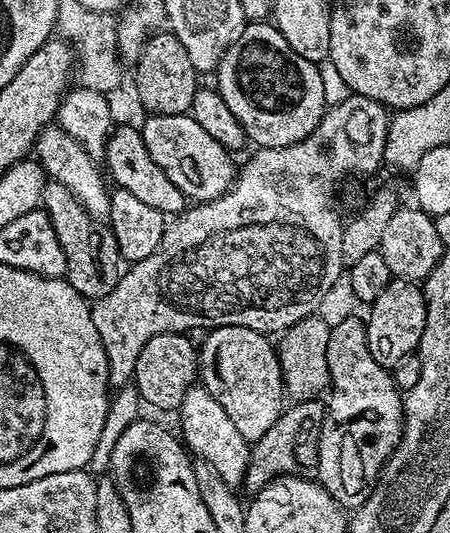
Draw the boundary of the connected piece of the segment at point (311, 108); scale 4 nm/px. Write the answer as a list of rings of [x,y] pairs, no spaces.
[[[249,22],[244,30],[231,42],[231,46],[223,54],[219,66],[215,70],[215,87],[217,93],[227,102],[227,107],[235,118],[239,118],[239,126],[243,126],[246,137],[254,140],[257,148],[282,148],[295,142],[303,142],[315,126],[319,126],[325,117],[327,105],[323,98],[323,78],[321,69],[307,58],[299,58],[291,46],[287,46],[287,38],[272,22]]]

